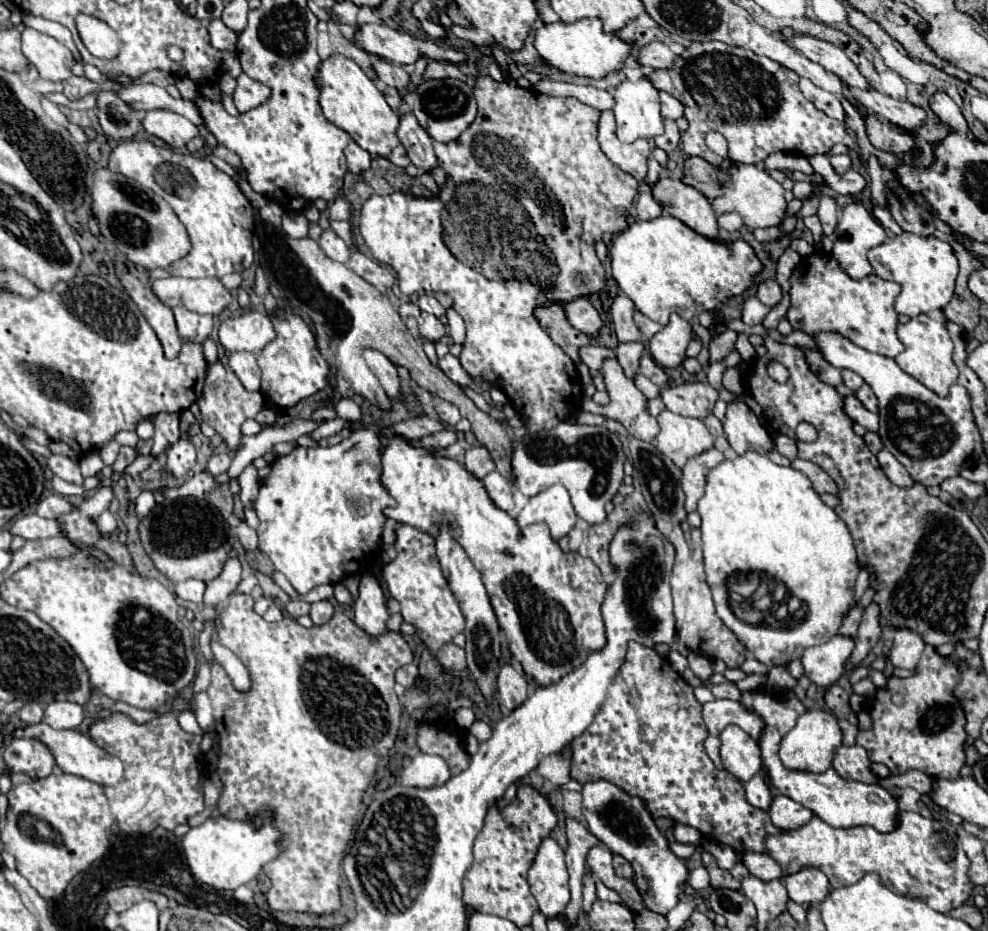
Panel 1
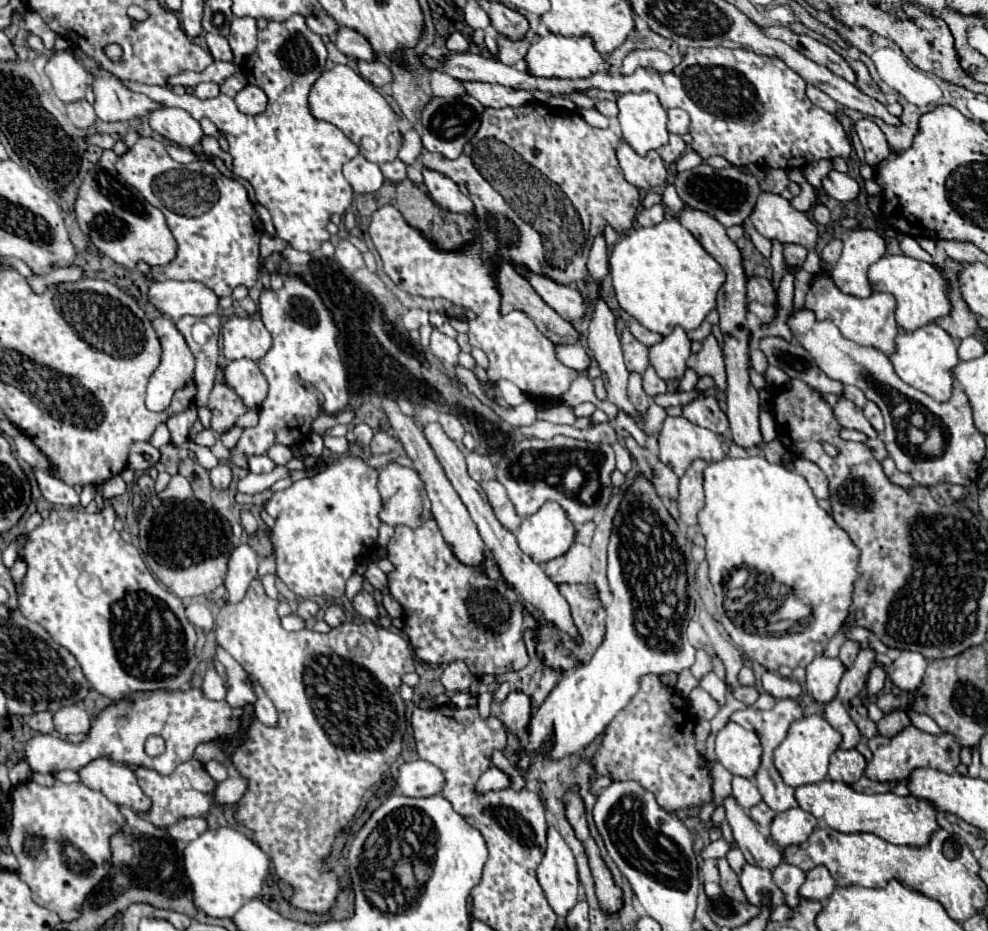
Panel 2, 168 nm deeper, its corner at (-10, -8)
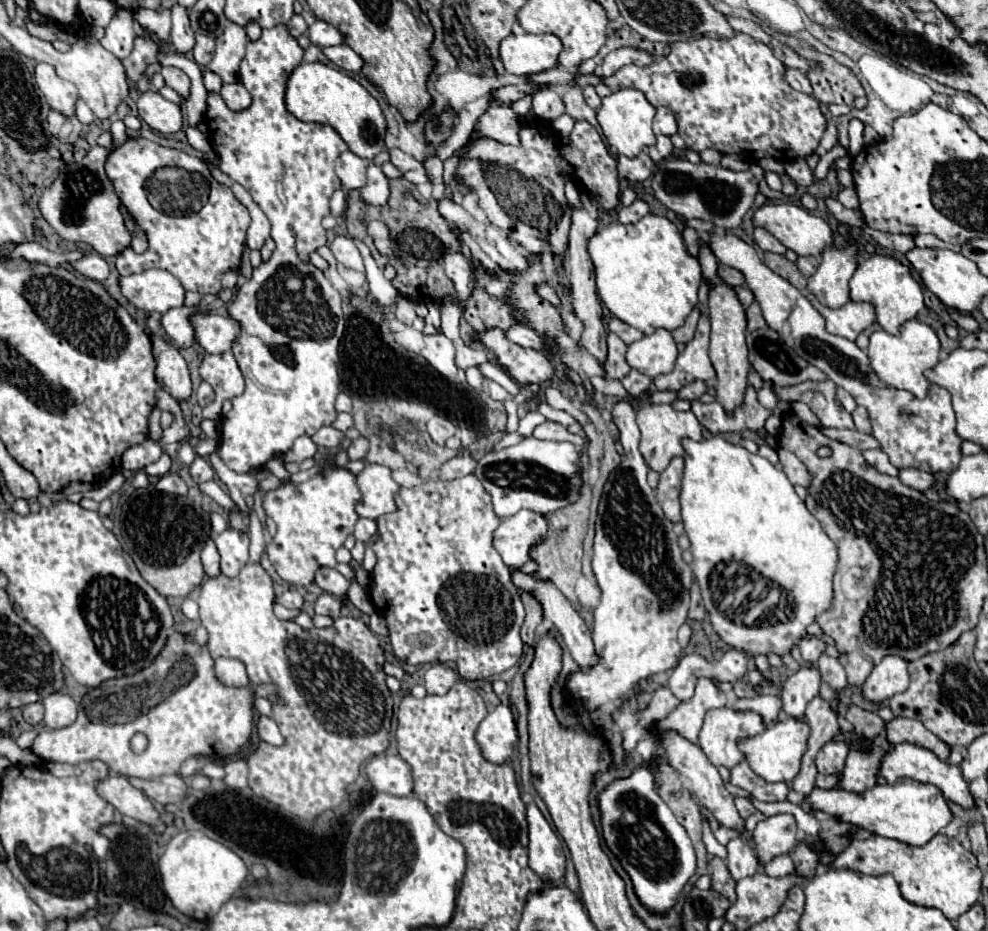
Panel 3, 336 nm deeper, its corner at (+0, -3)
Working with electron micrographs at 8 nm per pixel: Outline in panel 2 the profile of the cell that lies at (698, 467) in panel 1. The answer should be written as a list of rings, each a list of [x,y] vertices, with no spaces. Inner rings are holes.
[[[702,459],[692,461],[692,465],[686,469],[686,473],[680,477],[680,497],[678,497],[678,509],[680,519],[686,525],[696,525],[696,515],[704,507],[704,489],[702,489],[702,471],[708,463]]]

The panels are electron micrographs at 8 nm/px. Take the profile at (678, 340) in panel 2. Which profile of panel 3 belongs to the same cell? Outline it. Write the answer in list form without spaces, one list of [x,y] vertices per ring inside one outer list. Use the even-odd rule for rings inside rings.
[[[658,328],[654,334],[630,344],[626,360],[632,368],[650,378],[656,378],[658,374],[666,374],[670,368],[674,368],[676,356],[678,348],[672,334],[664,328]]]

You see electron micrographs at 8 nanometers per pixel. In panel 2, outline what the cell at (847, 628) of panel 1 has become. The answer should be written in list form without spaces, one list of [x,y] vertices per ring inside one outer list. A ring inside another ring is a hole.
[[[846,641],[846,643],[842,645],[838,659],[844,663],[844,667],[846,667],[846,669],[850,669],[850,667],[852,667],[852,663],[854,663],[854,659],[856,659],[858,651],[860,651],[860,649],[858,649],[858,643],[856,643],[856,641]]]

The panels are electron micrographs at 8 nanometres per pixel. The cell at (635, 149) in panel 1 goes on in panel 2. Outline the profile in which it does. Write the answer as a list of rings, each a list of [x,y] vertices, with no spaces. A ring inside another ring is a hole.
[[[622,143],[622,147],[618,149],[618,161],[626,181],[638,189],[648,191],[666,183],[666,167],[656,151],[640,157],[630,145]]]

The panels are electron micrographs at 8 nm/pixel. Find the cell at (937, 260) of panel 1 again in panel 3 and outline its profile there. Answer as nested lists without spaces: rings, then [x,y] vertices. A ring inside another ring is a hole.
[[[870,256],[856,268],[854,276],[850,278],[850,298],[854,302],[872,302],[878,324],[890,334],[898,334],[906,320],[916,318],[918,312],[924,310],[922,286],[914,280],[908,266],[890,256]]]

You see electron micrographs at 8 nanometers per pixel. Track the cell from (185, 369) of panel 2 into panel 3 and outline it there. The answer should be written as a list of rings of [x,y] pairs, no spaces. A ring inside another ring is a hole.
[[[150,334],[152,352],[156,358],[156,380],[170,396],[184,400],[192,394],[190,372],[180,350],[158,334]]]

